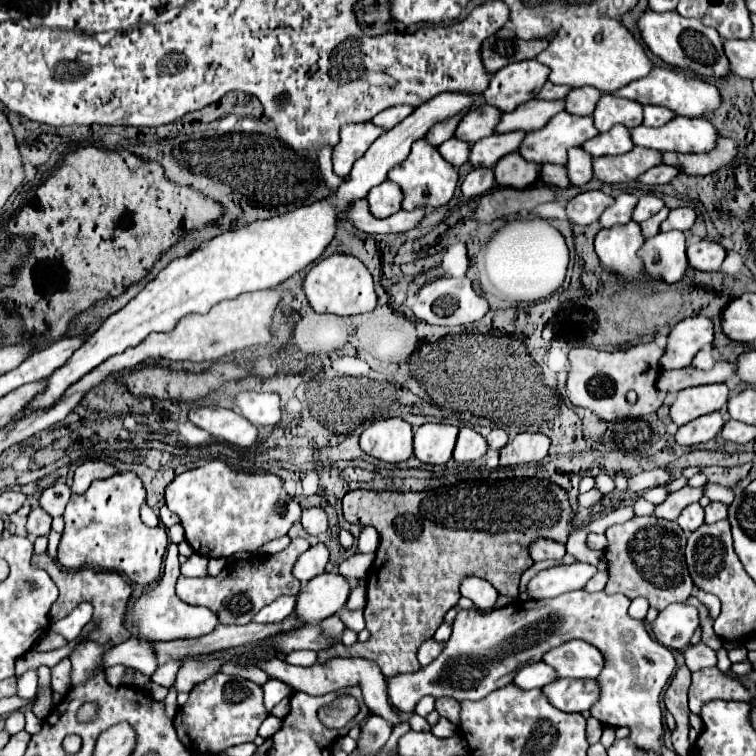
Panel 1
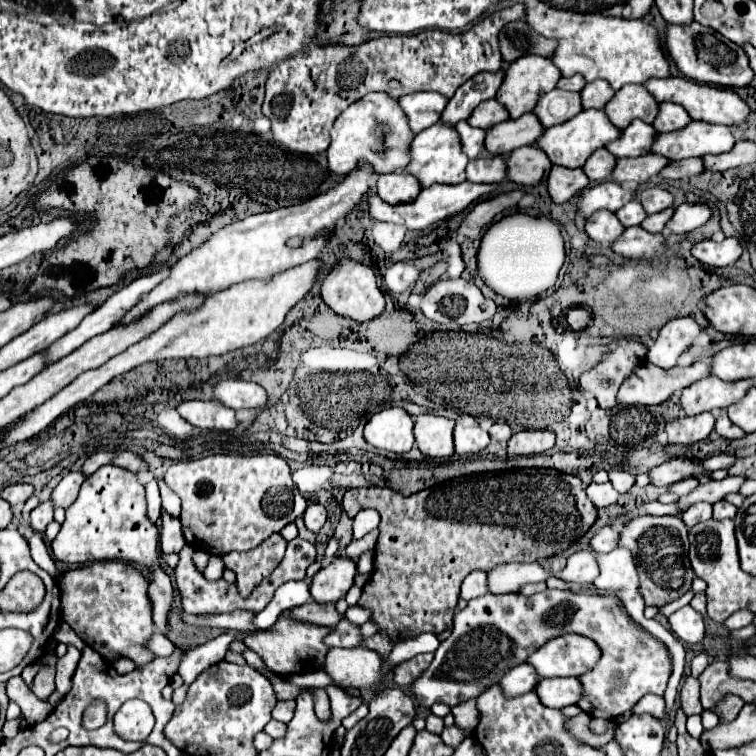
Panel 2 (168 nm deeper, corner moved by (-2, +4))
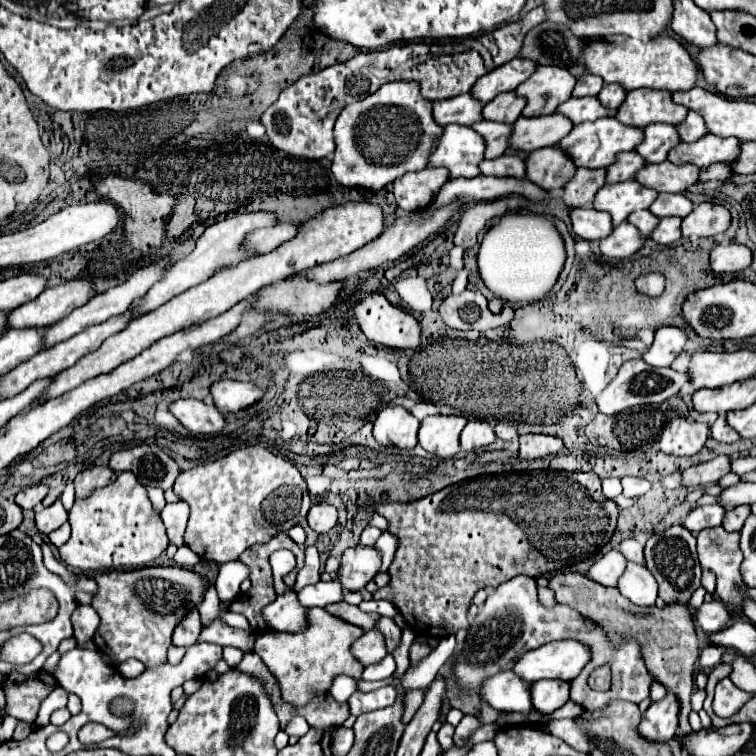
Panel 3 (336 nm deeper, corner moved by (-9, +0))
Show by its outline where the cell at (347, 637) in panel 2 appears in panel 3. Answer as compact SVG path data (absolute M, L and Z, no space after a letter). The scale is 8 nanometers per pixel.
M379 617L379 619L375 621L373 629L379 631L379 633L385 637L385 647L387 647L387 651L391 653L391 651L397 647L399 639L401 639L401 629L393 623L393 619L387 619L387 617Z

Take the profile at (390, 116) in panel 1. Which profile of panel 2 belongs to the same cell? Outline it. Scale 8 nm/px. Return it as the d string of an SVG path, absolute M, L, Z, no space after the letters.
M410 93L406 97L400 97L398 103L410 119L410 129L414 133L420 133L422 129L440 121L448 99L440 93Z

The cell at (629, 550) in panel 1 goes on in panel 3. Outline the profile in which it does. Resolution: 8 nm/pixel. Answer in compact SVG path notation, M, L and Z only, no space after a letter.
M683 525L667 527L663 533L653 533L645 545L645 565L659 585L659 597L671 603L687 603L693 591L701 585L701 567L697 561L695 537Z

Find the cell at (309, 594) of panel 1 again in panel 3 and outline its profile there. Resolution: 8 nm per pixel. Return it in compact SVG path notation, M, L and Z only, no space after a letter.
M351 547L343 553L337 579L345 591L361 591L379 571L381 561L375 547Z

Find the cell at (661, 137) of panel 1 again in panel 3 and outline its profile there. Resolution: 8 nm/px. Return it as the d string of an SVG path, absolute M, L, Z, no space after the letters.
M707 133L705 137L693 141L693 143L679 143L673 147L667 155L671 163L683 165L683 163L693 163L697 167L707 167L713 163L733 163L739 155L739 145L741 141L737 137L719 137Z

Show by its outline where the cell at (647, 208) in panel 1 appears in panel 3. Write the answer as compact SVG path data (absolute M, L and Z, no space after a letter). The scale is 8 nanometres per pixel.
M659 193L659 197L653 201L653 205L649 207L649 211L657 217L671 217L671 215L677 215L677 217L685 217L689 215L689 211L693 209L693 203L677 193Z

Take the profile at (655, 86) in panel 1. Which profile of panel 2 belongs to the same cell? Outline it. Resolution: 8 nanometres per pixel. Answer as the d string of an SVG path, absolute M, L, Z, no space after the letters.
M684 77L650 79L650 81L646 81L646 89L660 103L662 101L672 101L672 103L682 105L694 121L706 121L706 123L712 123L712 125L714 123L722 123L722 125L730 127L730 125L742 123L750 115L750 107L734 91L718 89L718 87L710 87L710 85L700 85L700 83L694 83L692 79L684 79Z

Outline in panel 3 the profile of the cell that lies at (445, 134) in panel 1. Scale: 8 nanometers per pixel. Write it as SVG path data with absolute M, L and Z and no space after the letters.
M515 57L513 61L509 61L503 67L493 69L489 75L479 77L477 83L473 85L473 89L469 91L477 101L481 101L481 105L489 103L491 99L495 99L499 93L507 93L507 91L515 91L517 85L521 85L525 79L531 77L531 73L535 71L535 63L533 61L525 61Z

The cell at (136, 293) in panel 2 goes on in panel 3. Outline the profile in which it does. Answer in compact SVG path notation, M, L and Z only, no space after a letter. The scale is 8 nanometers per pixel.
M247 213L247 215L235 215L231 219L225 219L225 221L219 221L211 227L205 229L205 233L199 237L197 241L197 247L181 261L177 261L171 269L165 271L163 279L157 281L141 299L137 299L131 307L129 307L129 313L131 313L131 319L137 319L145 313L151 313L155 311L157 307L161 307L163 303L167 303L169 299L173 299L175 295L183 293L185 289L201 283L201 281L207 281L217 265L231 265L231 263L237 263L241 259L241 247L243 247L243 237L245 233L257 229L257 227L263 227L263 225L275 225L275 217L269 217L269 213Z

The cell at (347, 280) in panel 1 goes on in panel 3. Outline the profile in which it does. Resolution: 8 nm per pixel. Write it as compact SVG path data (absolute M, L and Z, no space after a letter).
M367 293L353 305L353 315L367 339L399 349L415 349L419 345L419 323L391 305L383 293Z

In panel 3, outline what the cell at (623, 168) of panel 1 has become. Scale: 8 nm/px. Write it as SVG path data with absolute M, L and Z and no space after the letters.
M669 161L663 163L647 163L635 173L635 179L655 191L665 191L665 193L683 193L689 189L699 175L699 167L695 165L673 165Z

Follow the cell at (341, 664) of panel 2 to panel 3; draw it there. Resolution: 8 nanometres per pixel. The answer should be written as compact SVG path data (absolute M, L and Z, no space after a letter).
M365 631L361 635L361 639L357 639L351 645L351 653L353 653L353 657L361 665L375 665L375 663L379 663L387 655L387 649L385 649L385 643L383 643L381 633Z

